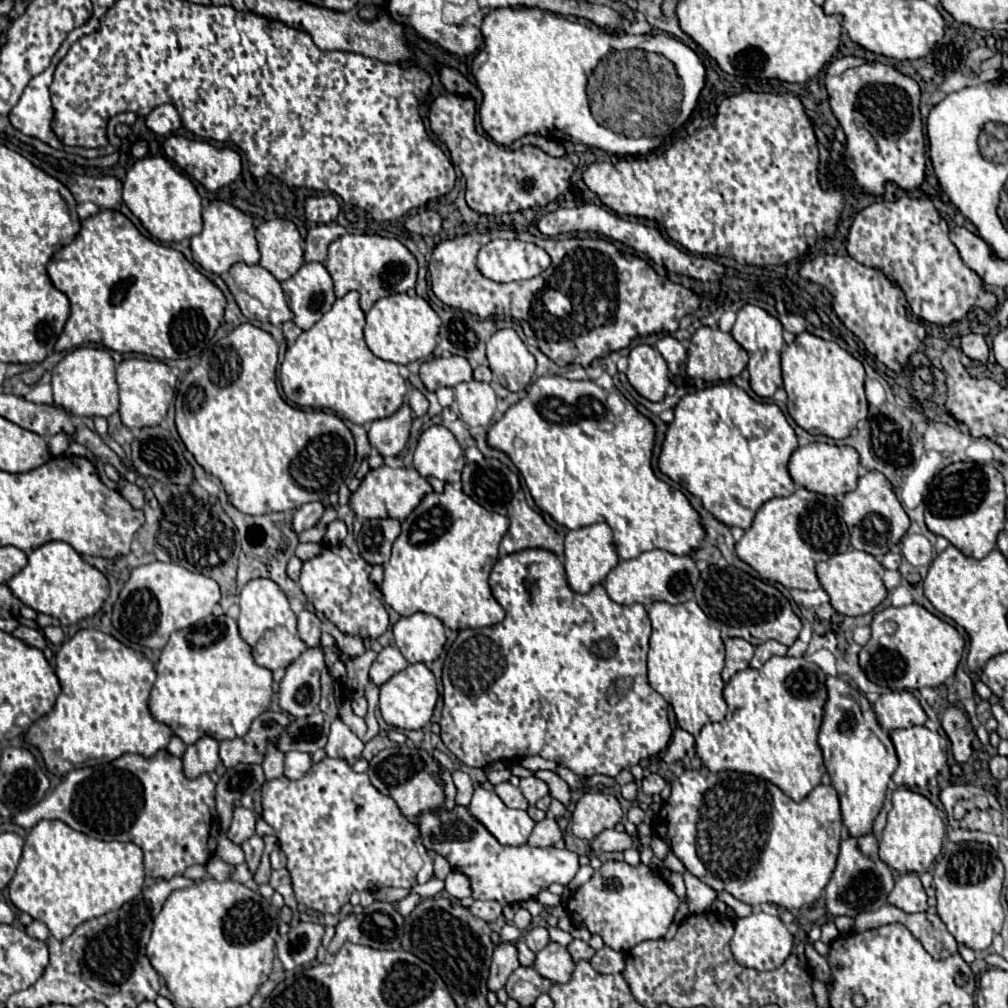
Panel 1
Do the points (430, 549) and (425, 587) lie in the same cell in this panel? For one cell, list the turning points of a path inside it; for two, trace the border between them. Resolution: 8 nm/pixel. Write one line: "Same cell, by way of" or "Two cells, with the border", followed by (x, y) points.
Same cell, by way of (432, 582)

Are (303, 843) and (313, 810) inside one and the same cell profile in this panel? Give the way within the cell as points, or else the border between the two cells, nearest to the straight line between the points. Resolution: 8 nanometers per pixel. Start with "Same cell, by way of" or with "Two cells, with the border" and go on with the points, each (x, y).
Same cell, by way of (302, 826)

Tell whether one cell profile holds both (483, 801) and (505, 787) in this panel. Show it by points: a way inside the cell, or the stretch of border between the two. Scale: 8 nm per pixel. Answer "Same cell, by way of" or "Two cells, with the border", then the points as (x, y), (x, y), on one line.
Two cells, with the border (493, 791), (498, 794), (508, 808), (528, 811)

